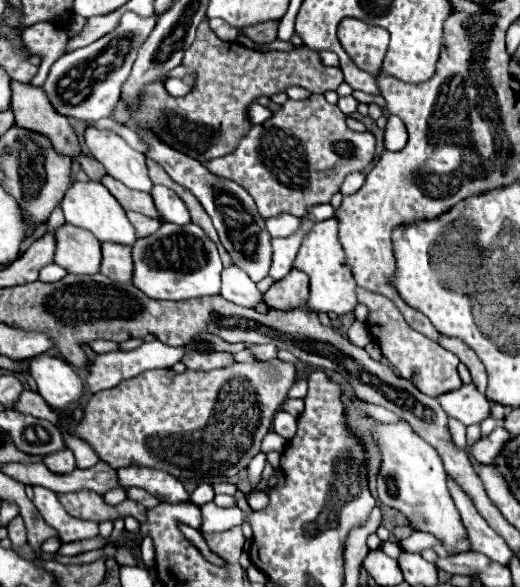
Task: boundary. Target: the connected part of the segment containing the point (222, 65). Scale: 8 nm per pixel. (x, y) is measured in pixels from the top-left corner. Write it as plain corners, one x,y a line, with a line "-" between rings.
202,20
196,32
196,40
184,54
182,64
170,70
168,76
170,78
196,76
192,92
182,98
172,98
164,90
162,82
150,84
146,88
140,120
148,122
152,130
158,136
162,136
166,144
200,162
226,156
228,144
230,152
234,152
242,136
246,136
248,128
252,128
248,108
260,96
274,96
286,92
290,86
300,86
308,88
314,94
322,94
326,90
336,90
344,82
340,68
324,66
318,52
306,46
300,46
294,52
252,50
238,42
220,40
210,30
208,20

